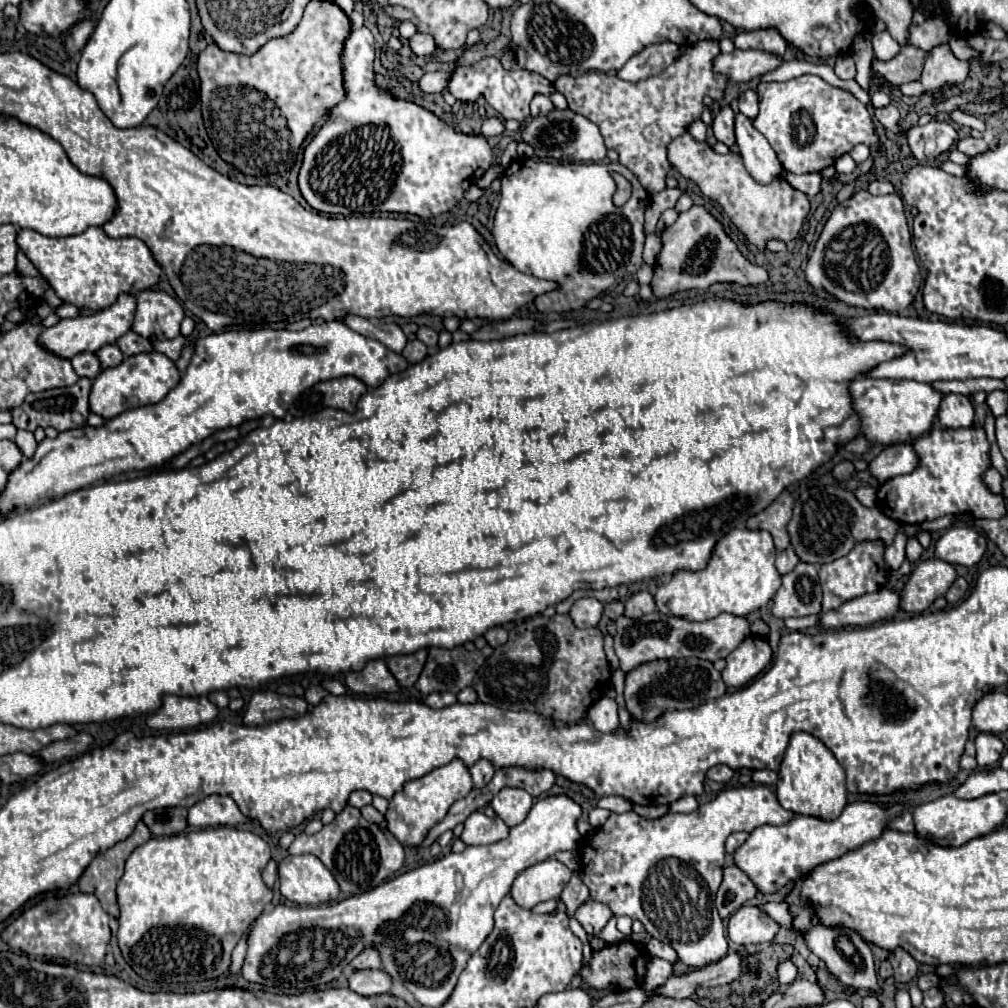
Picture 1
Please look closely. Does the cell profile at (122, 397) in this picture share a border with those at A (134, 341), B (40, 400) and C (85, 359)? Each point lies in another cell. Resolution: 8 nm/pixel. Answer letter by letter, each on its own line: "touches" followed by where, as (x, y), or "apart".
A: touches (139, 353)
B: touches (88, 397)
C: touches (97, 374)

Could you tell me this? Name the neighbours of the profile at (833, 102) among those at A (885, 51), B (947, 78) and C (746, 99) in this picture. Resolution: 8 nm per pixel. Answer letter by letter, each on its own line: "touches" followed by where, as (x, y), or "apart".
A: apart
B: apart
C: touches (758, 105)

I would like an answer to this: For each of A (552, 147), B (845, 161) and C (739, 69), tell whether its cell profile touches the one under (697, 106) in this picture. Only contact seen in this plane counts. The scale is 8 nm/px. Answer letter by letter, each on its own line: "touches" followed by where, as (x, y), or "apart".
A: touches (593, 123)
B: apart
C: touches (719, 71)

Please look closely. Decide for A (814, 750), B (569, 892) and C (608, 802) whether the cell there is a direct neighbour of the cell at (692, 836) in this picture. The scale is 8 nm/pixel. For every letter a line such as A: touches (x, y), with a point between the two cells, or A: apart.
A: touches (781, 805)
B: touches (584, 884)
C: touches (621, 813)

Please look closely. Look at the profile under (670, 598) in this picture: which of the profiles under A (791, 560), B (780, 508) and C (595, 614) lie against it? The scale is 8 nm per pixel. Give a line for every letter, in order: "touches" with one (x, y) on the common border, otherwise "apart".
A: touches (775, 565)
B: touches (765, 531)
C: apart

